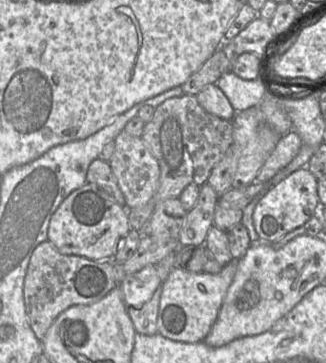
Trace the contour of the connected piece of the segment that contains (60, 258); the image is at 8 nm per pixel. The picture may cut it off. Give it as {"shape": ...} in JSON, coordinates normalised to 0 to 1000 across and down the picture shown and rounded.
{"shape":[[[141,661],[98,694],[74,769],[74,826],[89,893],[129,939],[175,871],[227,840],[270,840],[322,818],[362,788],[347,716],[291,719],[255,705],[196,702]]]}

